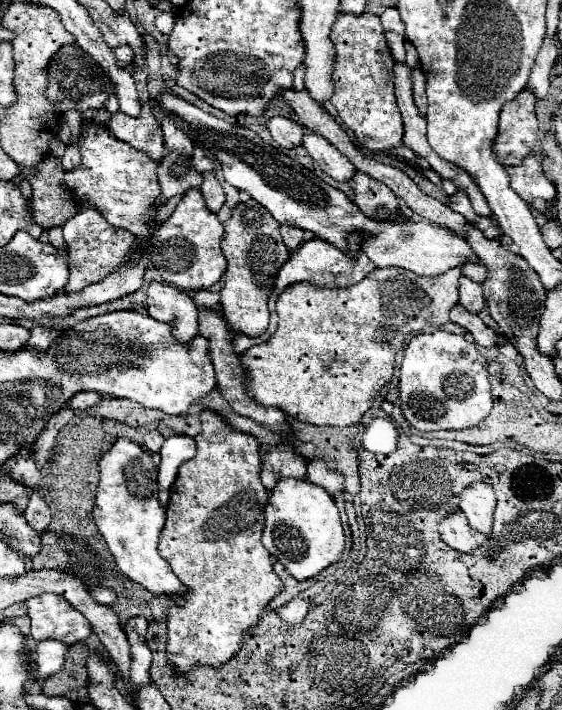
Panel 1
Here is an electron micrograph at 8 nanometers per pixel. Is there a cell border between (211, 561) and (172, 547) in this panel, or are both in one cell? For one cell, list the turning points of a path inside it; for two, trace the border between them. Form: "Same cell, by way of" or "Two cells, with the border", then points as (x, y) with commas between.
Same cell, by way of (196, 547)

